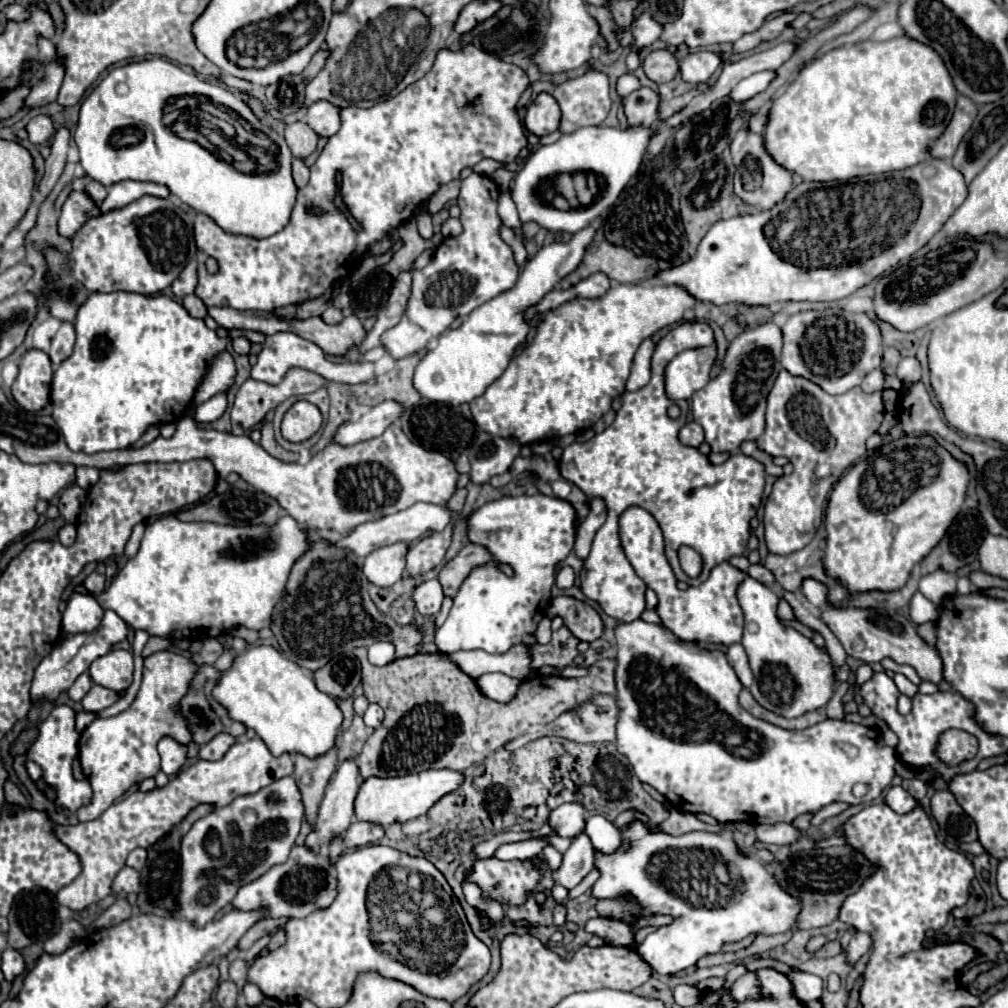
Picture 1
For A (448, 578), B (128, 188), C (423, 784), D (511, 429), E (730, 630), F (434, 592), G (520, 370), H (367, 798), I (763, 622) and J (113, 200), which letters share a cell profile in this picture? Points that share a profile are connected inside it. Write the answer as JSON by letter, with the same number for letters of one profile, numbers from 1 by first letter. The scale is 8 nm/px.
{"A":1,"B":2,"C":3,"D":4,"E":5,"F":6,"G":4,"H":3,"I":7,"J":2}

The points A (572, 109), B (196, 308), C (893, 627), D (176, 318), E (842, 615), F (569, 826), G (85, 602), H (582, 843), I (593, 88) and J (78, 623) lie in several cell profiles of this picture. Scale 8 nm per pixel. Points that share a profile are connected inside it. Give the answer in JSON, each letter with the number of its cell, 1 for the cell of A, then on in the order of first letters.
{"A":1,"B":2,"C":3,"D":4,"E":3,"F":5,"G":6,"H":7,"I":1,"J":6}

